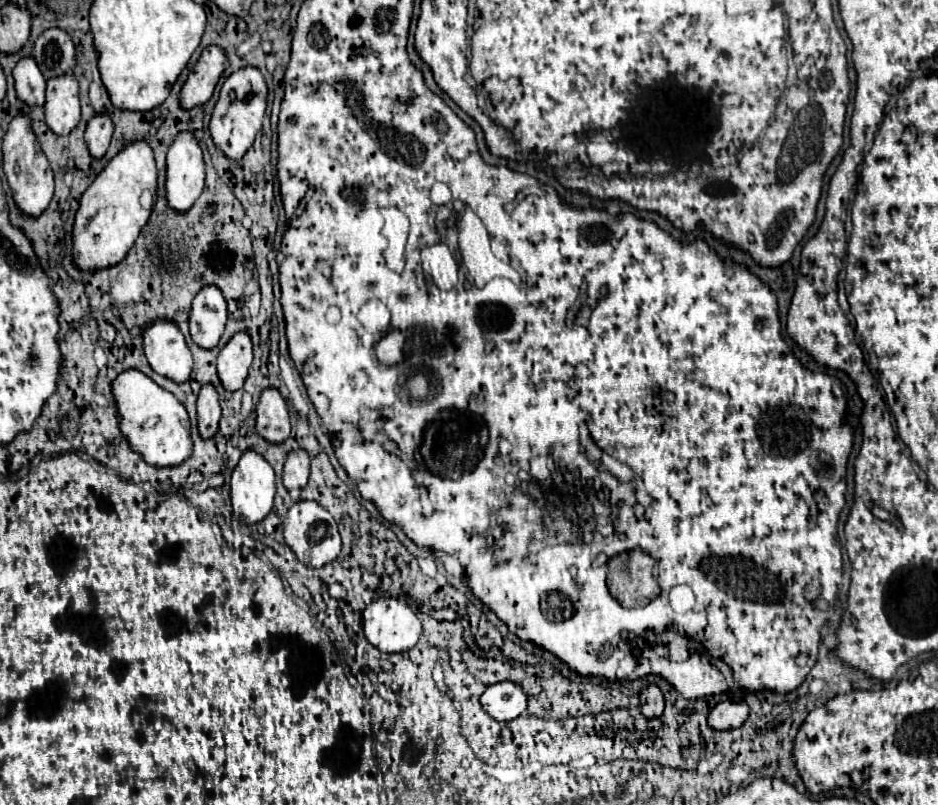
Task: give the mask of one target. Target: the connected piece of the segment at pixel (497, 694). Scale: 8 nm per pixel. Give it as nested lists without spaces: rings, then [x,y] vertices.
[[[497,682],[481,694],[481,706],[497,722],[511,722],[527,712],[527,696],[513,682]]]

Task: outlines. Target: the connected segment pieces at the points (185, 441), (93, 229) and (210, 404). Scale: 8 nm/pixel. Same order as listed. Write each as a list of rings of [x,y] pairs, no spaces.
[[[129,368],[121,372],[111,384],[113,400],[117,406],[119,430],[127,438],[133,452],[141,454],[143,460],[155,468],[179,466],[193,452],[189,416],[185,406],[167,390],[157,386],[143,372]]]
[[[133,142],[125,146],[81,194],[73,224],[73,264],[77,268],[85,272],[103,270],[119,264],[127,256],[151,214],[149,210],[141,208],[139,202],[145,190],[151,194],[157,190],[153,150],[147,142]]]
[[[211,384],[203,386],[197,398],[197,420],[199,420],[199,434],[203,440],[209,440],[219,430],[219,418],[221,418],[221,406],[219,396]]]

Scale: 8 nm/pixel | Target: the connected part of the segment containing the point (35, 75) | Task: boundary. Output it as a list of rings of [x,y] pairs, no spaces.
[[[23,58],[13,68],[15,92],[27,106],[43,106],[45,102],[45,78],[33,58]]]

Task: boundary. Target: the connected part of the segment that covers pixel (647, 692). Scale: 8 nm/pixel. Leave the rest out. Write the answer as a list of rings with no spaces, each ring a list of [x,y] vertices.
[[[655,684],[647,686],[645,690],[641,690],[639,702],[641,702],[639,706],[641,706],[643,716],[647,716],[647,718],[655,718],[655,716],[661,716],[661,714],[663,714],[665,700],[663,700],[661,690],[659,690]]]

